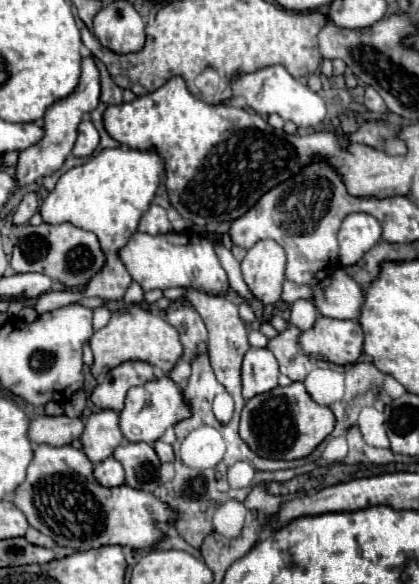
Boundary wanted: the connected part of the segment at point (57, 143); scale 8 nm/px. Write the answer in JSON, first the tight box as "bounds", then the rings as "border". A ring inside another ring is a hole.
{"bounds":[16,56,100,186],"border":[[[86,56],[82,60],[82,76],[80,76],[78,88],[68,98],[58,100],[48,108],[48,112],[44,116],[44,132],[46,132],[44,138],[38,144],[30,146],[28,150],[20,152],[20,160],[16,164],[16,182],[20,186],[26,186],[44,176],[50,176],[64,164],[64,160],[70,156],[72,146],[76,142],[78,124],[82,122],[82,116],[92,112],[98,106],[98,98],[100,98],[100,72],[96,68],[94,58]]]}

